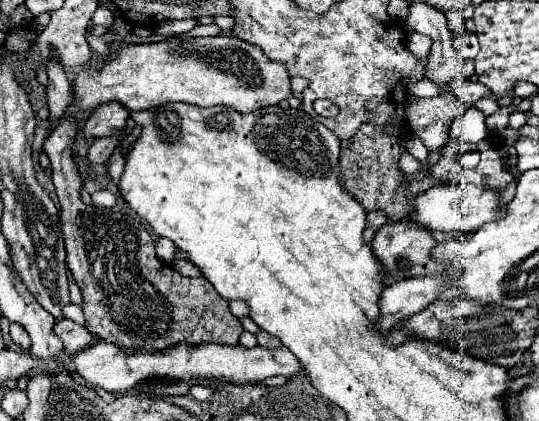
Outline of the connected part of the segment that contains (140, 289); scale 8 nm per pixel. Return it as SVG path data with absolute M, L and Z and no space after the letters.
M68 113L60 119L54 127L50 137L44 141L44 151L50 157L52 181L60 201L60 221L62 233L66 241L66 261L68 269L76 285L82 291L82 309L86 315L86 329L90 333L100 335L100 339L110 341L124 349L138 349L138 351L162 351L174 347L176 343L200 345L200 343L220 343L220 345L238 345L238 337L242 335L242 323L230 313L228 301L222 299L216 289L204 277L182 277L170 263L164 263L154 253L154 239L146 231L146 227L132 219L130 215L114 211L114 215L106 215L104 209L84 205L80 199L82 177L72 157L74 137L78 133L78 125L74 117Z

